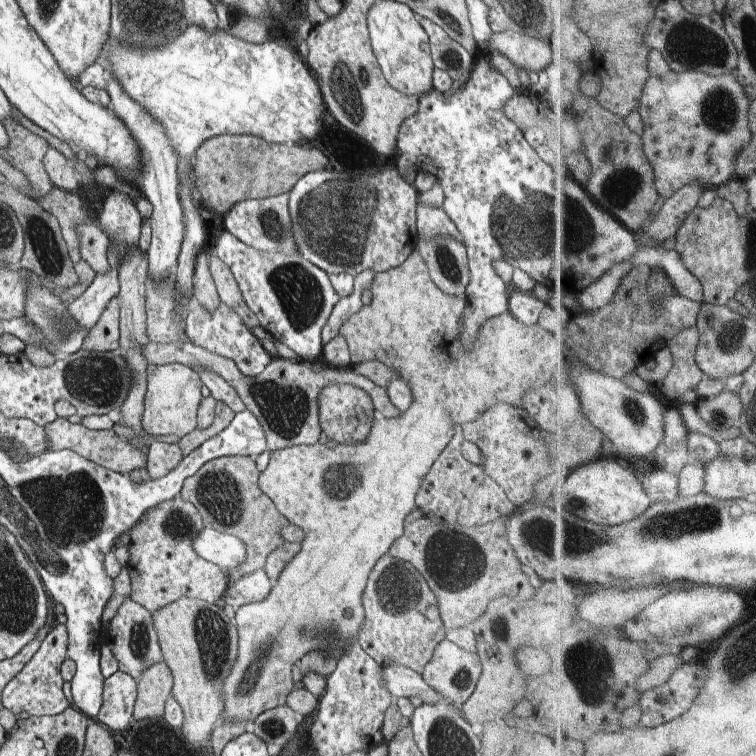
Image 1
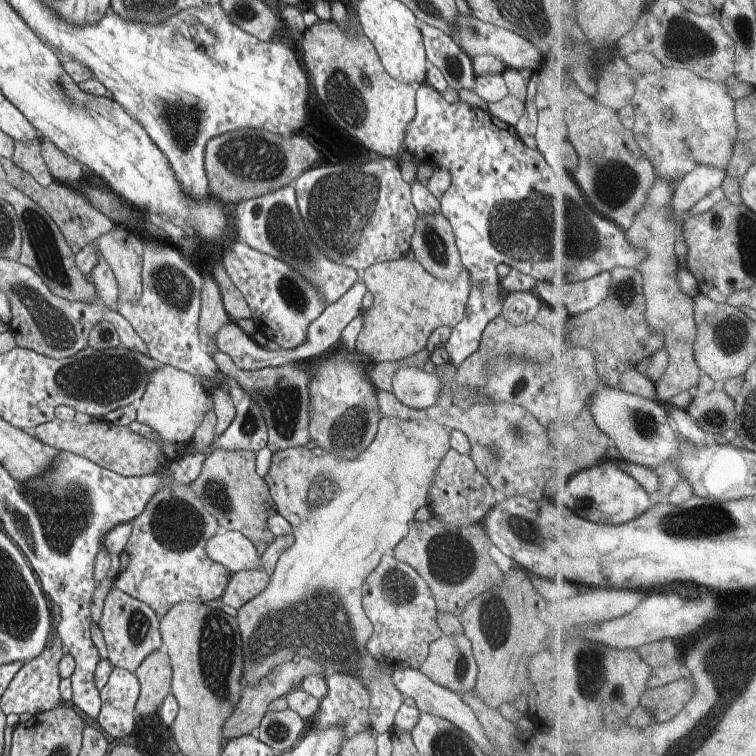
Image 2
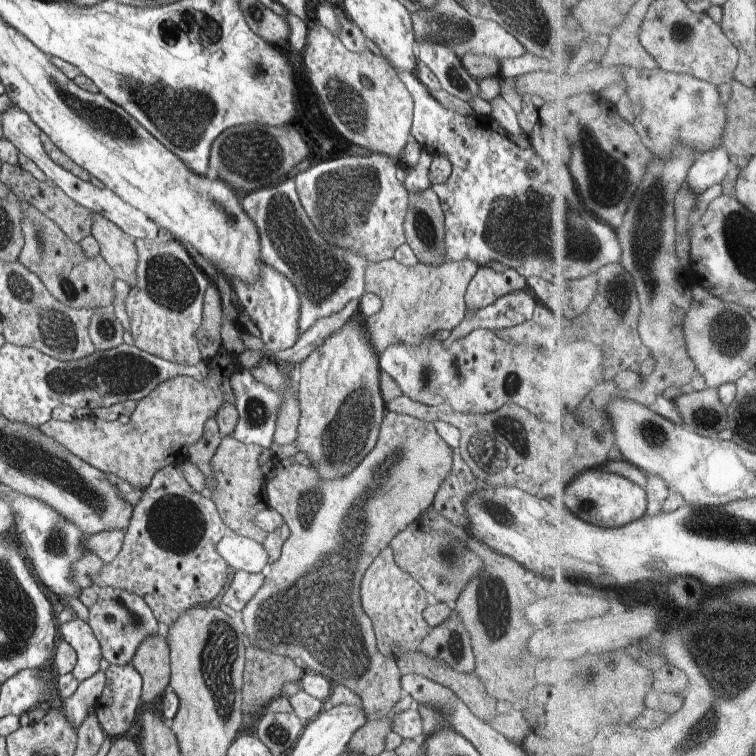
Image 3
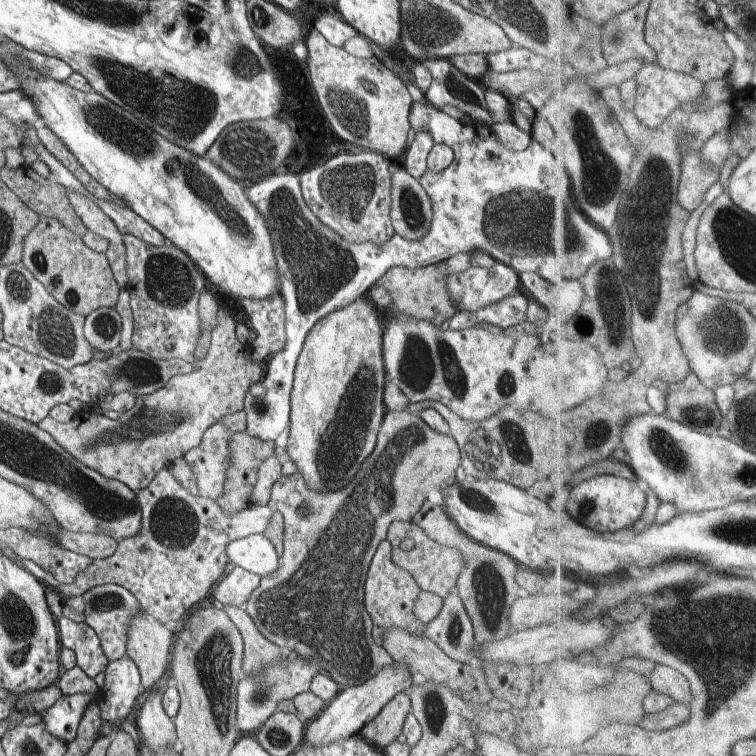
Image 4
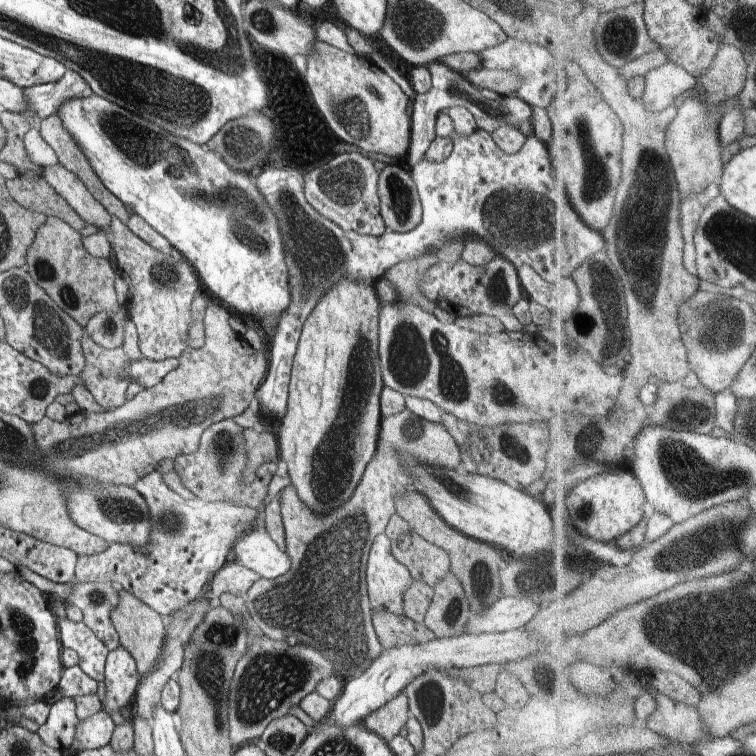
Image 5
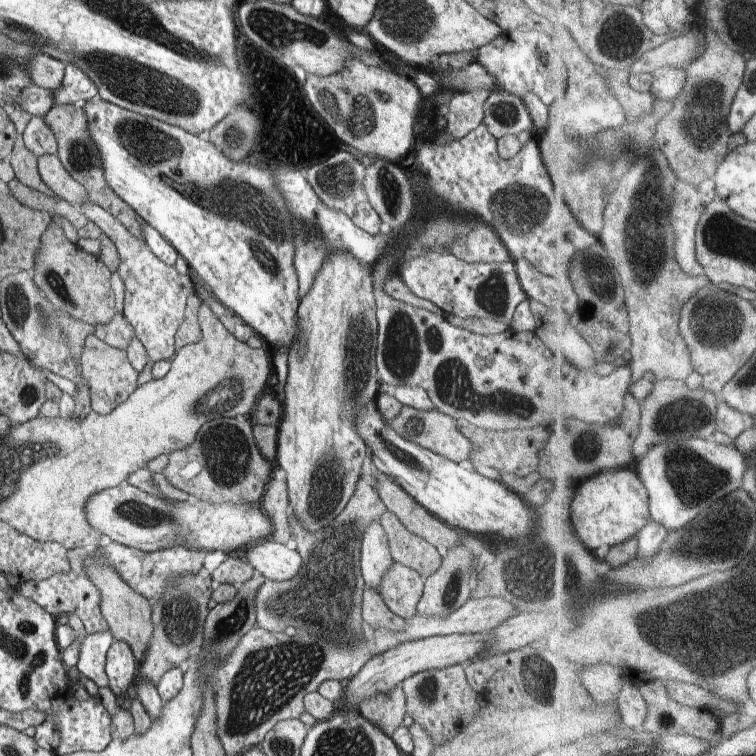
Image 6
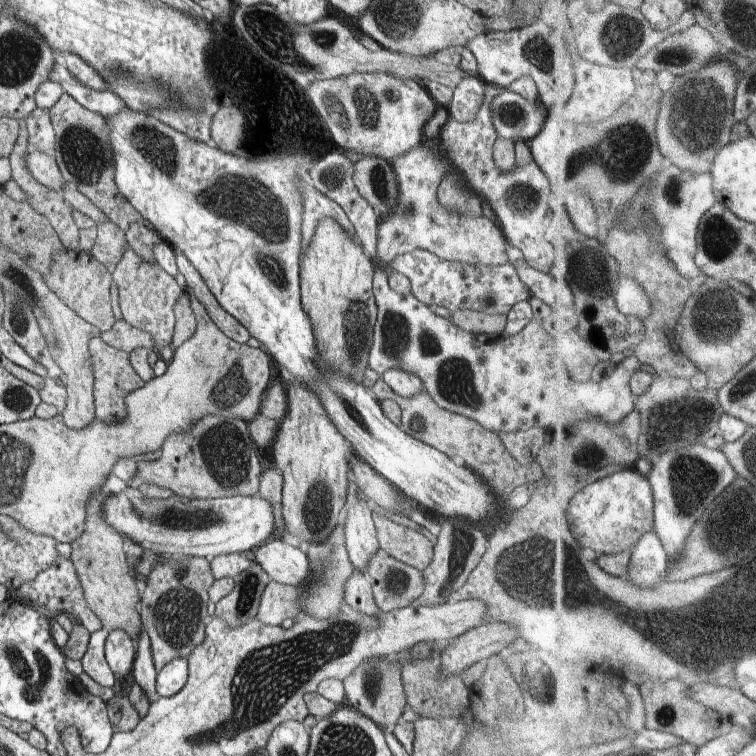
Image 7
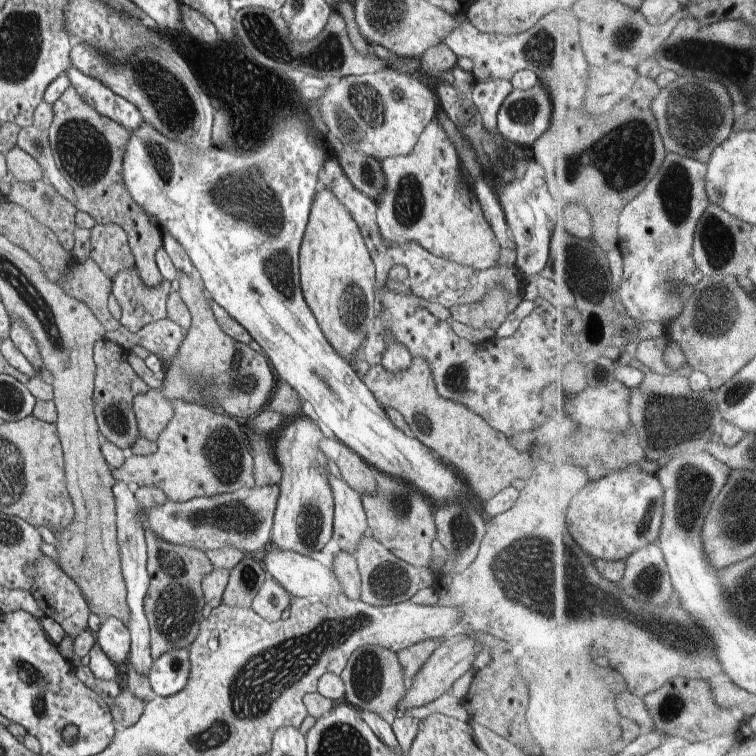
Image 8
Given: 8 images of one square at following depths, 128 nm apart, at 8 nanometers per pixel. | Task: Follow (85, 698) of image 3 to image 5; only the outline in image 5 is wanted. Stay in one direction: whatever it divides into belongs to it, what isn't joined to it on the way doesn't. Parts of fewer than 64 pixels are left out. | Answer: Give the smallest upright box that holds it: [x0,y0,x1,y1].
[37,696,76,752]

